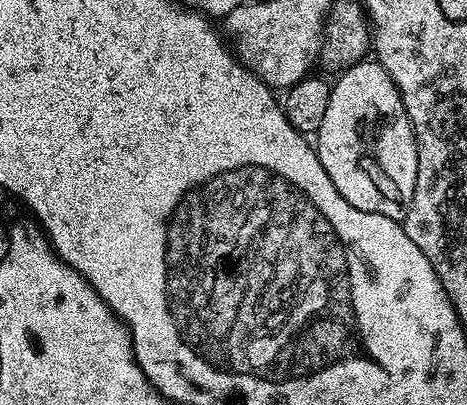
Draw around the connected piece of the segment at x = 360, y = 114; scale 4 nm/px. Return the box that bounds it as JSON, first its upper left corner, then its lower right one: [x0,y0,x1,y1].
[316,58,418,222]

